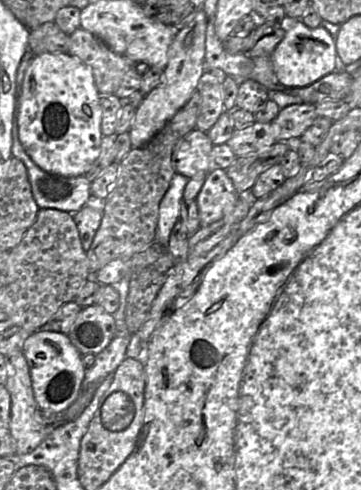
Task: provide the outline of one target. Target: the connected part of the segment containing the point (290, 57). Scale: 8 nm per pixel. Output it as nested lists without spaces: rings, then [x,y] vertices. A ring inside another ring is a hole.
[[[300,20],[287,22],[282,42],[271,55],[279,83],[287,88],[307,87],[337,69],[336,42],[323,27],[309,28]]]

